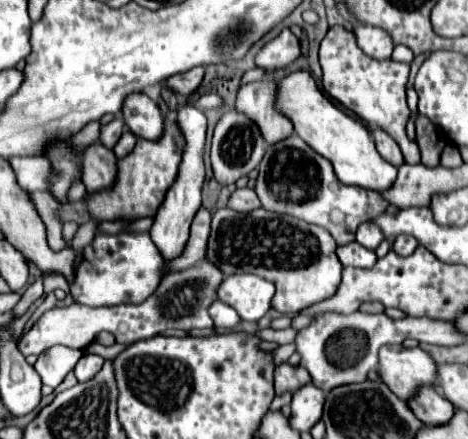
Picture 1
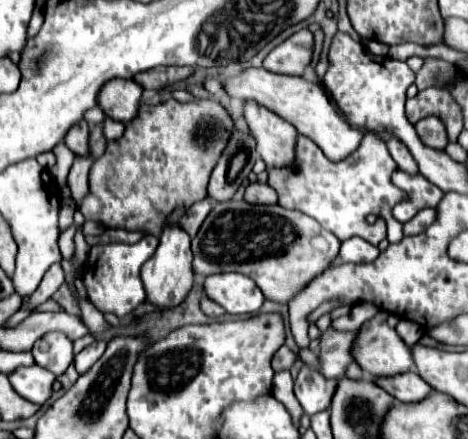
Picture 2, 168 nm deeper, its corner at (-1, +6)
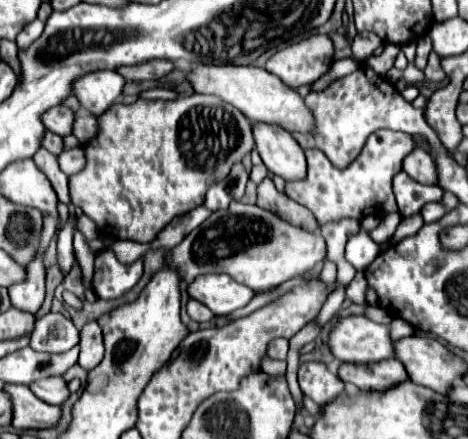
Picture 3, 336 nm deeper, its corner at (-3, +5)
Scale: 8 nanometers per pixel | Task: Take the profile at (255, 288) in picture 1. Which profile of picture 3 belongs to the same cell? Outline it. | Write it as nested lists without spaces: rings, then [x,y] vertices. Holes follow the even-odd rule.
[[[200,275],[188,287],[190,297],[198,299],[212,309],[214,315],[230,315],[236,309],[242,309],[254,297],[254,291],[230,275]]]

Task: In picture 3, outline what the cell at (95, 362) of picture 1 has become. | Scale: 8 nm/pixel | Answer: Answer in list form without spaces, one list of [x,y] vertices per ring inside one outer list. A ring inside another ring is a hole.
[[[88,323],[80,331],[80,359],[78,365],[86,371],[92,371],[104,355],[104,339],[98,323]]]

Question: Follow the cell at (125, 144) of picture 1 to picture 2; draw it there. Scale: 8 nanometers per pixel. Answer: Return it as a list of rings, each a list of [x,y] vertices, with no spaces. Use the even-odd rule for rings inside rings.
[[[104,118],[102,122],[102,132],[106,134],[108,140],[118,140],[124,134],[124,124],[122,122],[114,122],[110,118]]]

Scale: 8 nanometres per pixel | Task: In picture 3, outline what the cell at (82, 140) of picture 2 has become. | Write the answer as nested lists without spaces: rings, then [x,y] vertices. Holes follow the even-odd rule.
[[[54,107],[52,111],[48,111],[48,115],[44,117],[44,123],[48,123],[48,129],[52,133],[58,133],[62,137],[72,135],[74,131],[74,111],[68,107]]]

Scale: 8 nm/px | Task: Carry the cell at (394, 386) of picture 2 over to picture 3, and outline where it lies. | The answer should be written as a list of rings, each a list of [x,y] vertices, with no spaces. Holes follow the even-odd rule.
[[[386,359],[384,363],[376,363],[376,367],[352,367],[352,363],[342,363],[338,369],[338,377],[344,383],[354,383],[362,391],[388,391],[404,381],[408,381],[408,373],[398,359]]]

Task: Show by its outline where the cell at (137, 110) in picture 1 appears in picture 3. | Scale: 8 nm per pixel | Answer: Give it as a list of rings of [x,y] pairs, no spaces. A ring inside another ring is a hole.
[[[96,71],[96,75],[86,75],[84,79],[80,79],[80,83],[76,83],[76,97],[84,109],[100,117],[118,101],[122,89],[124,89],[124,79],[116,71]]]

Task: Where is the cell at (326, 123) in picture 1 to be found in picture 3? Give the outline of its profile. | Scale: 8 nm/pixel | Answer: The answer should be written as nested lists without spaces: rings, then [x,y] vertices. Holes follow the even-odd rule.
[[[200,65],[192,71],[190,81],[196,89],[196,93],[208,93],[216,95],[222,101],[234,105],[240,109],[248,119],[252,121],[266,121],[266,123],[280,123],[288,131],[298,133],[314,133],[316,131],[316,119],[310,107],[306,107],[304,99],[298,95],[296,89],[284,85],[276,75],[268,73],[266,69],[254,67],[254,65]]]

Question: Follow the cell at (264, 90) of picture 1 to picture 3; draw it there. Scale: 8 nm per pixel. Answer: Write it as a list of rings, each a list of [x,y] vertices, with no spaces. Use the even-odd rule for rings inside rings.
[[[252,123],[256,151],[270,173],[280,175],[284,181],[304,179],[306,157],[296,139],[280,125]]]

